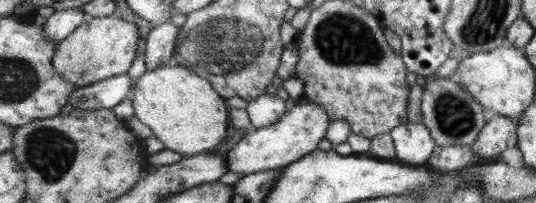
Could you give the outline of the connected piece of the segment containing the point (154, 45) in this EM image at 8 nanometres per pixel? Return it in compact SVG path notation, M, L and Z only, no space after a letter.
M171 21L154 25L147 34L145 45L146 69L157 69L159 66L169 65L168 61L174 54L179 28Z

